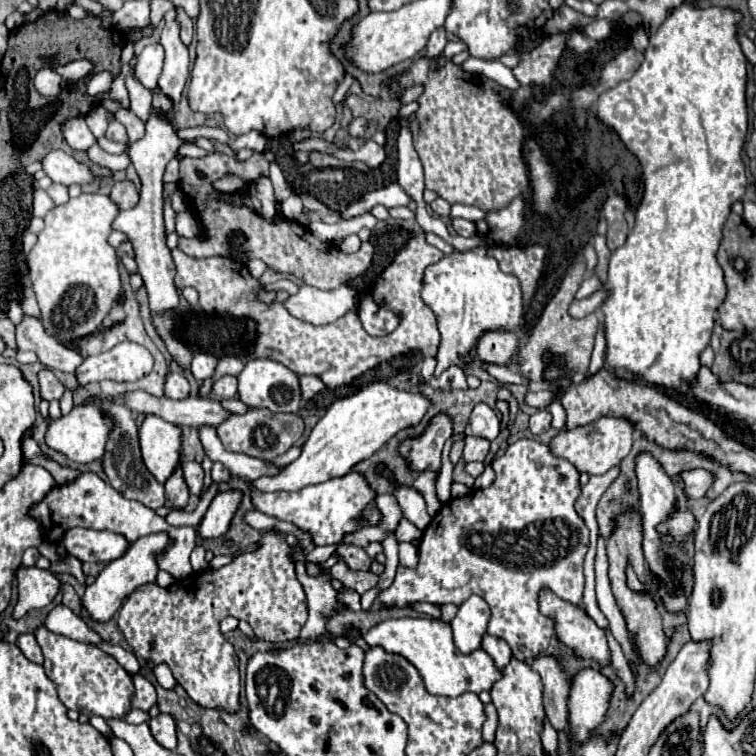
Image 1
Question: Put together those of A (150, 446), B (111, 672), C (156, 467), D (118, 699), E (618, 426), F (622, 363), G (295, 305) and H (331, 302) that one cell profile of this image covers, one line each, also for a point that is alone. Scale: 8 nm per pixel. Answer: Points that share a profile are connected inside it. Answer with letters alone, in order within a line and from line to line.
A C
B D
E
F
G H

